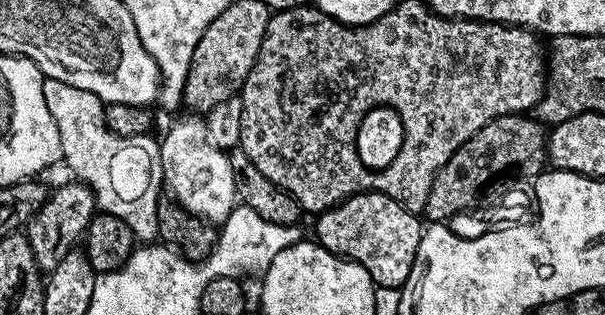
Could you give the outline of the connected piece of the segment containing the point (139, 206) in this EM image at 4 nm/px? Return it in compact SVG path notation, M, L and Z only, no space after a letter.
M45 78L43 84L43 100L47 100L47 108L51 112L51 120L55 120L55 128L59 128L61 156L64 165L73 169L72 177L85 183L92 190L97 201L98 211L119 216L127 228L131 228L134 239L138 243L153 244L157 236L157 205L163 197L163 179L161 176L161 147L158 139L151 138L148 133L124 138L105 126L106 103L102 102L95 92L75 88L71 84L63 84L63 80Z

